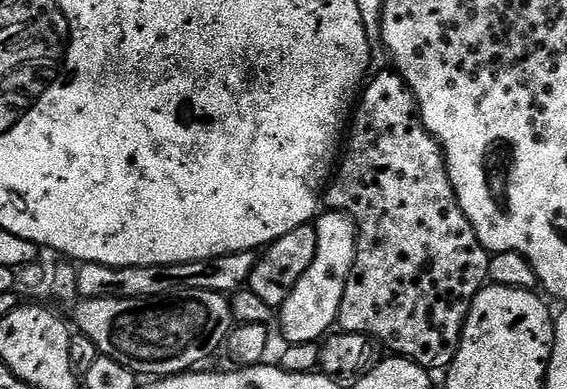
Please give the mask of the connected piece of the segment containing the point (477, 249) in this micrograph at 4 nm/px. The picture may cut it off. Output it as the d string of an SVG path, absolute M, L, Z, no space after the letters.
M385 68L381 71L383 71L382 74L374 73L371 81L364 87L363 97L351 118L347 145L340 155L339 165L336 167L335 177L332 179L333 187L330 190L328 187L323 194L324 205L326 202L329 205L326 207L330 211L347 214L357 223L357 255L353 265L353 275L347 280L347 288L343 292L343 304L339 308L337 326L346 334L366 334L380 343L384 349L386 346L389 352L407 358L416 366L422 366L427 371L444 371L453 363L457 349L461 346L461 333L465 327L465 318L469 314L473 297L489 282L491 254L479 240L475 228L471 228L471 224L459 204L457 194L449 179L449 169L445 166L445 152L441 145L433 139L431 132L427 132L421 119L421 113L417 110L417 102L413 98L411 88L403 81L400 74L392 69Z

